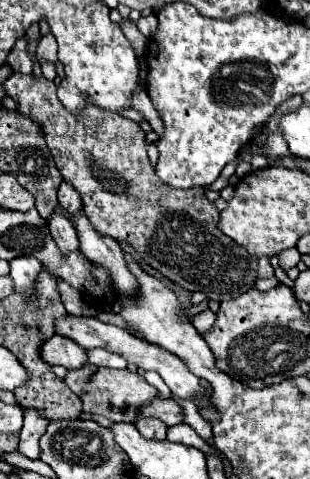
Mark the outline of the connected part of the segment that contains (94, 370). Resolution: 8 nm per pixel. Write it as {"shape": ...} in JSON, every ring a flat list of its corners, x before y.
{"shape":[[87,365,83,369,67,371,67,373,69,375,63,381,67,383,67,387,73,393,77,393,81,397,83,411,103,415,111,421,133,423,137,419,139,409,159,397,159,391,153,385,149,385,145,381,145,377,141,377,139,373,129,371,129,369,109,369,109,367,101,369,101,367,95,367,95,365]]}

